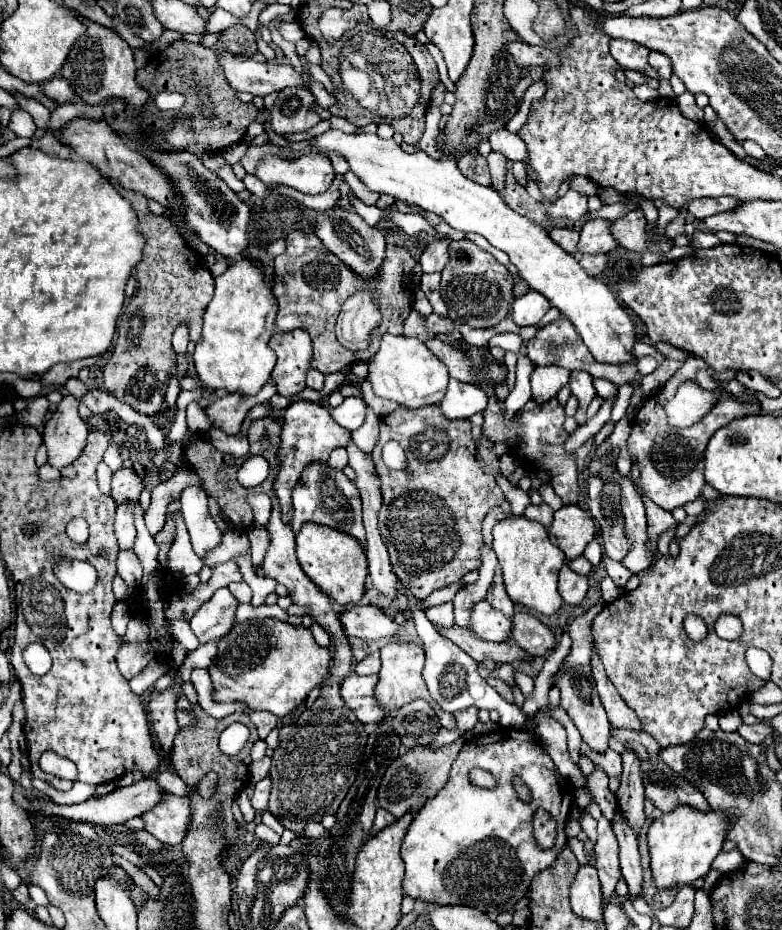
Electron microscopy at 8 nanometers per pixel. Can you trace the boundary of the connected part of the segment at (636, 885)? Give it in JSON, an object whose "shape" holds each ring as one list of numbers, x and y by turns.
{"shape":[[622,811,616,813,614,819,614,833,620,845,620,867,622,867,622,877,628,885,630,897,642,897,644,895,644,875,642,875,642,865,640,865,640,851,638,851,638,841,634,835,634,829,628,827,622,821]]}

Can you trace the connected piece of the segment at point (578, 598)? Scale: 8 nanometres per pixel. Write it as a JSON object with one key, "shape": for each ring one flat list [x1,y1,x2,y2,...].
{"shape":[[562,567,560,571,560,581,558,581,558,591,568,605,578,605,584,601,588,593,588,579,574,573,570,567]]}

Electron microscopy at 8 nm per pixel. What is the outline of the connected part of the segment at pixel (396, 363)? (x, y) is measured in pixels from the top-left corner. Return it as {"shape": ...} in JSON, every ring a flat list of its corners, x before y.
{"shape":[[384,335,380,341,380,351,368,361,368,365,368,381,372,383,372,389,378,397,392,399,410,409,420,409,426,405,438,405,446,395,450,379,448,369,420,339]]}

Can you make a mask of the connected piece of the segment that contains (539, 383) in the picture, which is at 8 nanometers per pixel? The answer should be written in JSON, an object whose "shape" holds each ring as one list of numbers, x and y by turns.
{"shape":[[544,365,544,367,536,367,530,375,530,383,532,383,532,399,534,403,542,405,548,399,554,399,558,395,558,391,568,385,568,369,556,367,556,365]]}

